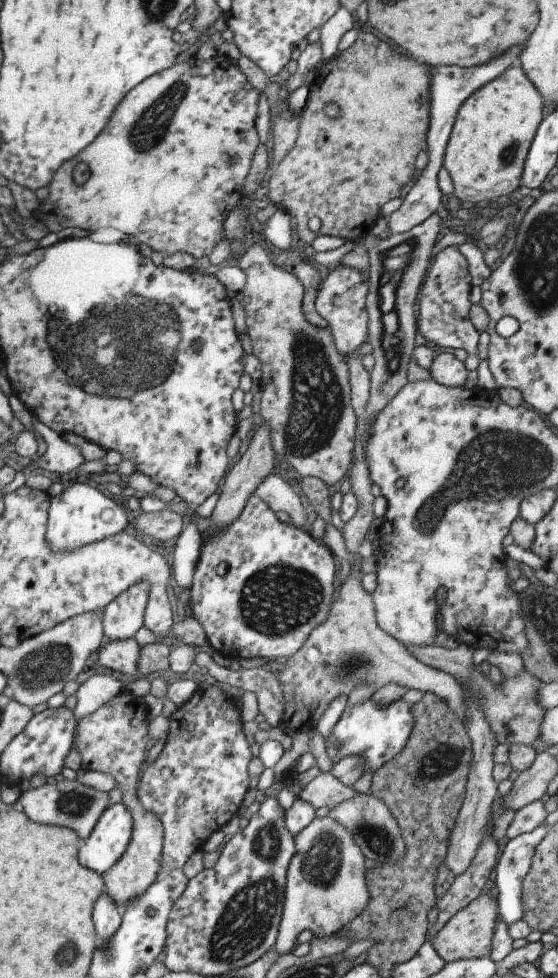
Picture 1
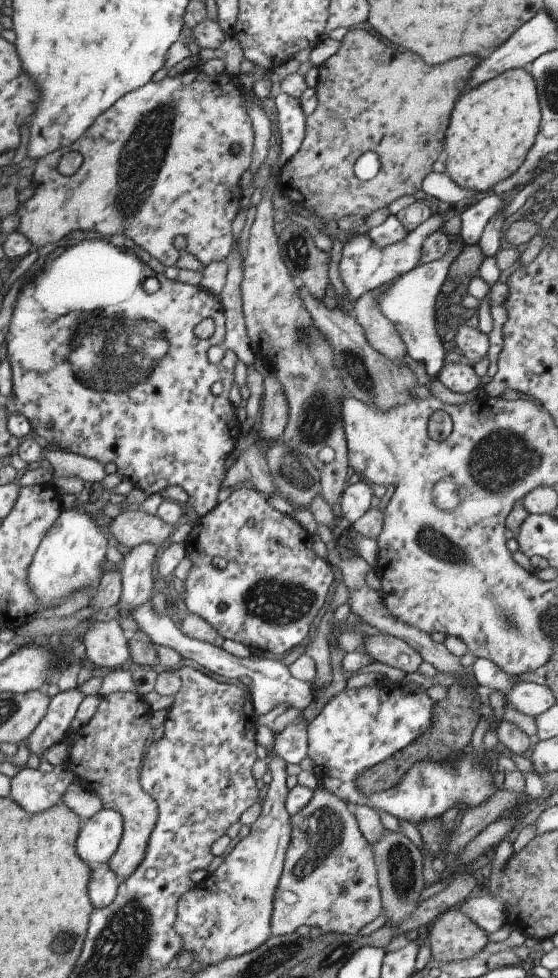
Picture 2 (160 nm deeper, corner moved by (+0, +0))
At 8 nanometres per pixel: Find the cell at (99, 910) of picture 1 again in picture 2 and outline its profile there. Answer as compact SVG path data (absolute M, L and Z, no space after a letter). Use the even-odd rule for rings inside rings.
M107 862L93 867L88 878L89 902L94 909L109 905L114 899L118 884L118 876L110 869Z

